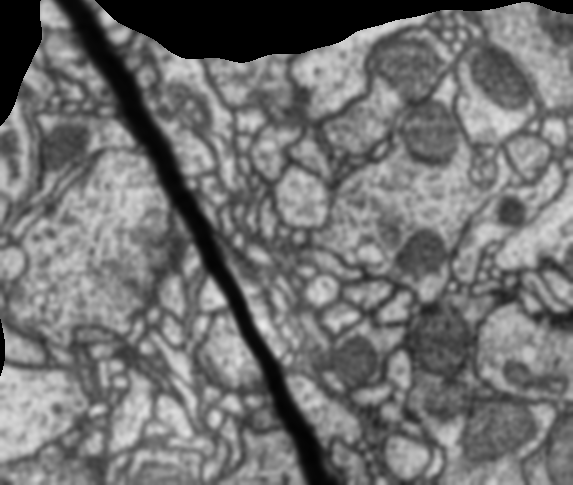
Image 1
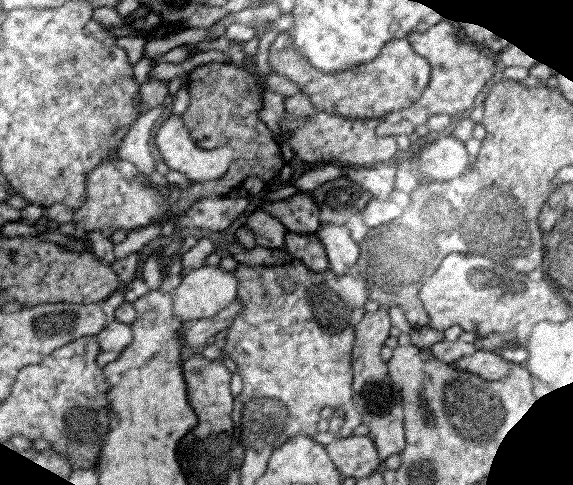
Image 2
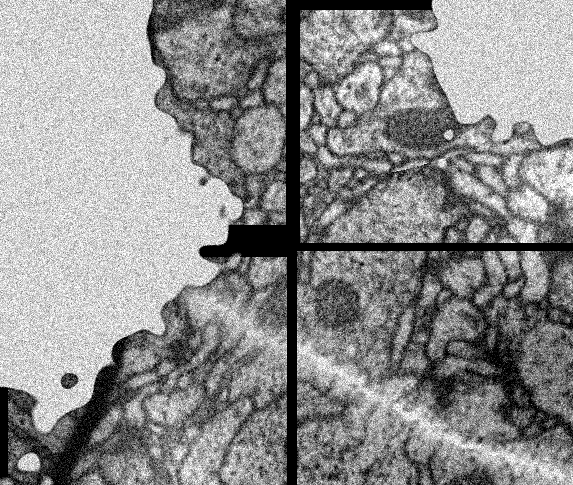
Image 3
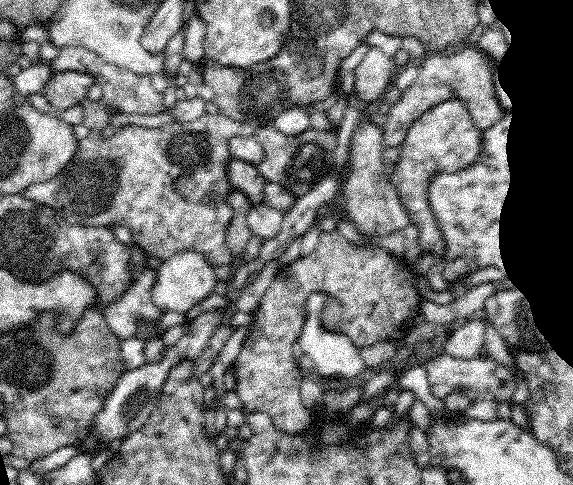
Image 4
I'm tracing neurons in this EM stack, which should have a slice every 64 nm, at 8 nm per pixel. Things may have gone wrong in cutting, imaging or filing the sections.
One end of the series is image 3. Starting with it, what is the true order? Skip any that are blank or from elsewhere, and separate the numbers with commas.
3, 4, 1, 2

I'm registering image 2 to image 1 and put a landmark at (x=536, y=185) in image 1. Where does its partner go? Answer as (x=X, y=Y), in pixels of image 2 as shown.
(x=382, y=435)

